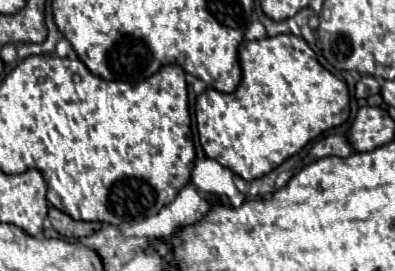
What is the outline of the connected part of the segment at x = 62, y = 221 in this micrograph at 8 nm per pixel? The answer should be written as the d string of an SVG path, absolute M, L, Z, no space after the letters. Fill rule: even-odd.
M50 205L50 211L48 211L48 219L52 221L52 227L60 233L60 235L66 235L66 237L84 237L84 235L92 235L98 225L96 223L84 223L84 221L74 221L70 215L58 211L56 207Z

